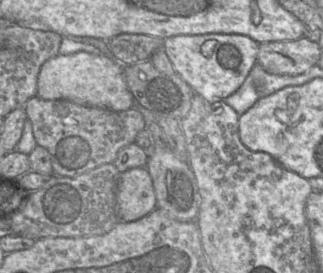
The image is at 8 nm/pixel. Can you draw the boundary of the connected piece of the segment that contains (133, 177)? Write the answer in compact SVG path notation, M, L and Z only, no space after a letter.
M146 167L120 173L117 183L117 216L119 221L136 221L157 208L152 178Z

